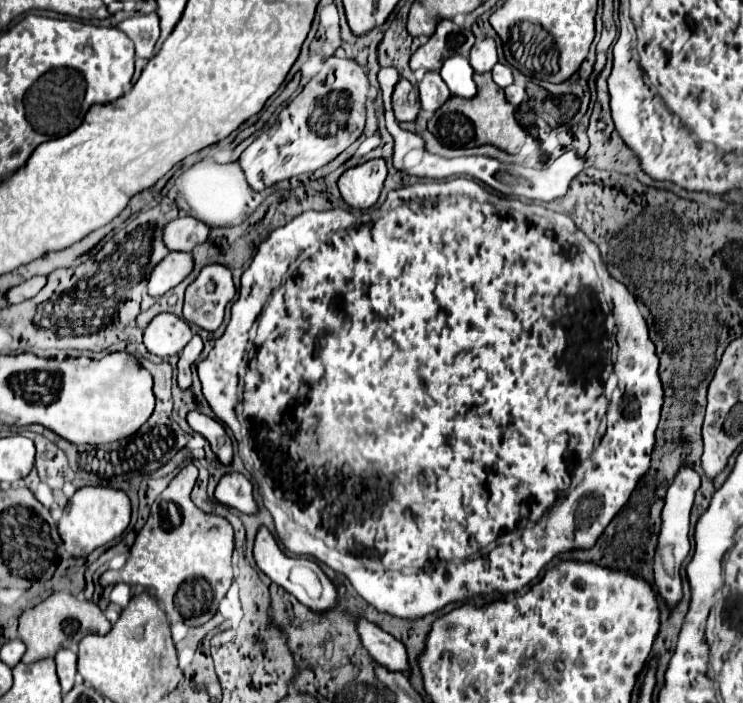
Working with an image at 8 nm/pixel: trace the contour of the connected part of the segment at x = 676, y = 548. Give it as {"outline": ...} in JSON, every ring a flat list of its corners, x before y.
{"outline":[[685,463,683,467,679,467,671,487,667,489,665,505,661,511,661,531,659,531,659,539,657,539,657,551,653,557,653,579,655,579,655,587,657,587,659,595,663,597,665,605,669,609,675,609,677,603,681,601,679,567,691,547,689,545,689,511,693,507,693,497,695,497,699,485,701,485,701,477,691,465]]}

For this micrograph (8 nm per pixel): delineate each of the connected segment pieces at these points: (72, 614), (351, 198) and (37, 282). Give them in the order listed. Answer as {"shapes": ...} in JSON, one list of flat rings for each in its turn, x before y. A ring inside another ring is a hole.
{"shapes":[[[57,591,57,593,49,595,43,603,35,605,33,609,27,609,19,617,19,637,27,645,27,653,23,655,21,661,35,663,45,657,55,657,55,653,63,647,75,649,77,643,85,635,89,635,89,633,105,635,105,633,109,633,109,629,111,629,111,623,107,621,107,617,99,609,99,605,95,605,93,601,77,599,67,591]],[[371,159,361,165,345,169,337,185,345,203,353,209,369,209,377,203,387,177,383,159]],[[33,277,33,279,9,289,7,299,9,299,9,303,23,303,25,299,35,297,45,287,45,283,47,283,47,277]]]}

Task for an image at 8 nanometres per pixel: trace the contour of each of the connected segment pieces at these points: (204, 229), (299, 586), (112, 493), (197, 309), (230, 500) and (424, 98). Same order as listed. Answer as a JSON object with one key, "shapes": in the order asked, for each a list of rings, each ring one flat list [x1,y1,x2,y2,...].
{"shapes":[[[179,217,165,227,163,239,171,251,193,251,207,241,209,231,211,227,195,217]],[[259,527,257,537,255,537,255,545,253,545,253,557,257,567,277,585,281,585,285,591,289,591,291,595,295,595,303,605,307,605,313,611,327,611,331,607,337,605,337,593,335,593,335,585,329,581,329,577,319,569,319,565,311,559,305,557,289,557,285,555,279,547,277,541,273,539,273,535,269,533,267,527]],[[105,485,81,487,75,491,75,495,69,499,63,511,63,517,59,521,59,535,67,551,73,551,75,557,87,557,99,545,117,539,127,529,129,519,131,519,131,501,127,493]],[[207,265,185,291,183,317,201,329,215,331,223,323,225,307,235,295,233,275,225,265]],[[241,473,223,475,217,483,215,499,227,507,239,509,241,513,257,513,257,503,253,499,253,485]],[[425,73,425,77,417,83,417,89,421,109,427,113,435,113,435,109,439,109,439,105,443,105,451,97,439,73]]]}

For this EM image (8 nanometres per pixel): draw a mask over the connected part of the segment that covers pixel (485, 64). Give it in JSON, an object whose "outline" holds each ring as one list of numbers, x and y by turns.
{"outline":[[489,37,483,39,483,41,477,41,471,49,469,63,471,63,475,73,491,71,497,63,497,45,495,45,495,41,489,39]]}

